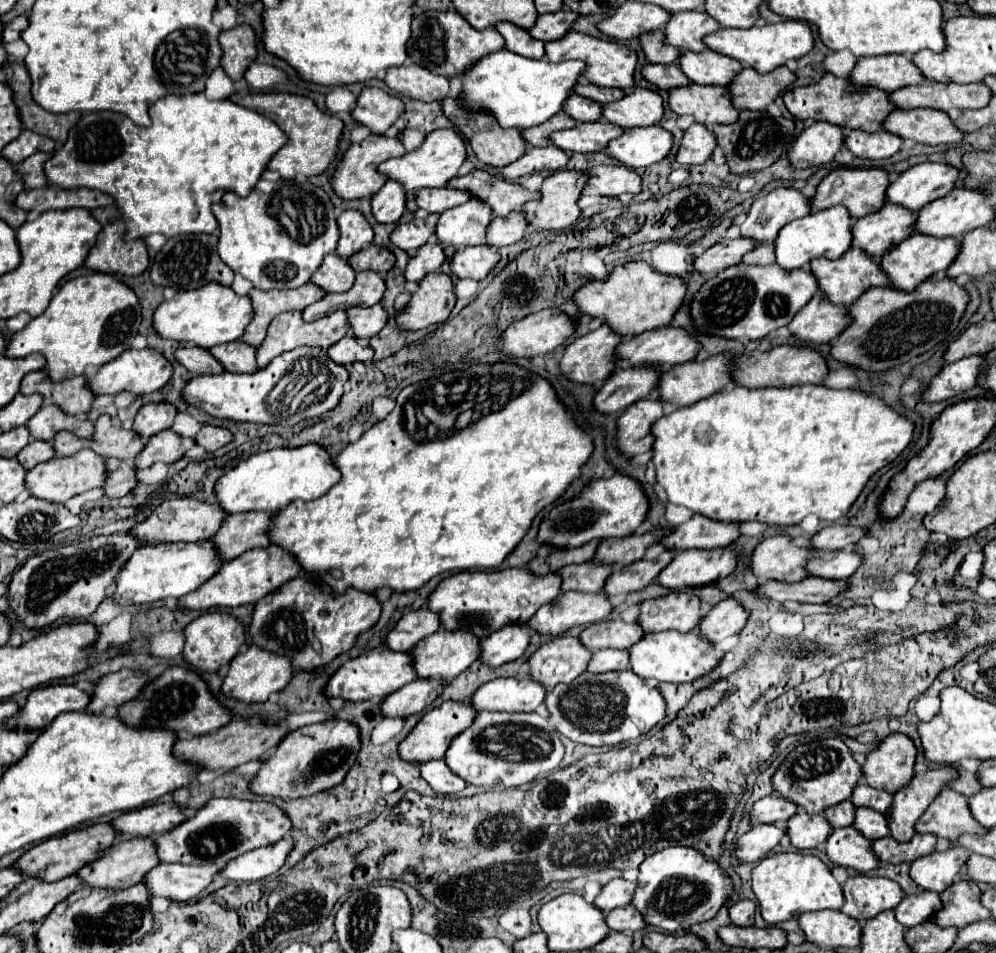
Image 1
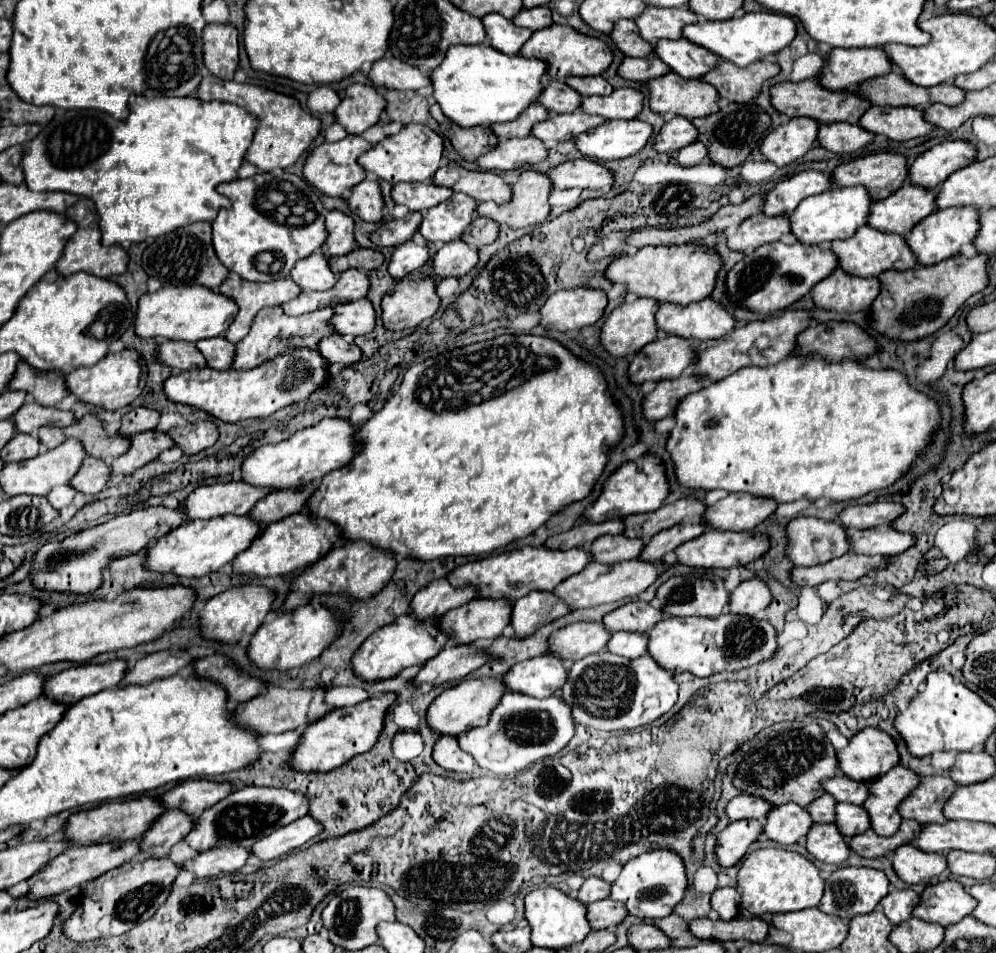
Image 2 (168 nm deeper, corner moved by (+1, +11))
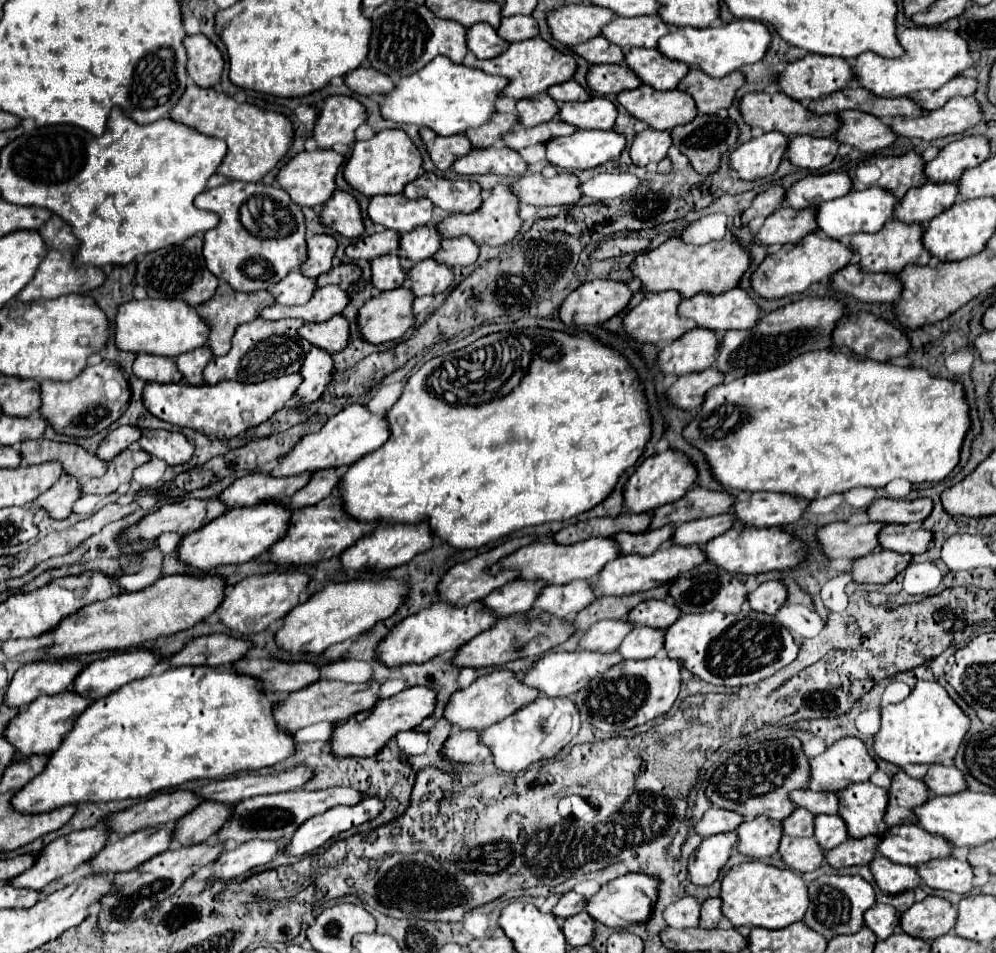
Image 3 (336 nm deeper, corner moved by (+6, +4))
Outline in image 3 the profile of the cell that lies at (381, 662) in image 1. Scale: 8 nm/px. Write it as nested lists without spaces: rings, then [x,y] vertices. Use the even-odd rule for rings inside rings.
[[[437,601],[431,603],[431,607],[403,619],[399,627],[393,627],[383,643],[379,643],[379,651],[383,651],[383,663],[423,663],[453,647],[465,645],[475,635],[487,631],[495,621],[495,611],[489,611],[481,601],[473,601],[465,607],[453,607],[447,601]]]

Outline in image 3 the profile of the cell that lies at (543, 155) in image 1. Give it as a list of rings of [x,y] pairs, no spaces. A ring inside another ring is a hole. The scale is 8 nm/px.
[[[493,145],[487,149],[473,149],[471,153],[455,159],[451,169],[459,175],[495,173],[507,177],[521,177],[527,173],[527,163],[517,151],[505,145]]]

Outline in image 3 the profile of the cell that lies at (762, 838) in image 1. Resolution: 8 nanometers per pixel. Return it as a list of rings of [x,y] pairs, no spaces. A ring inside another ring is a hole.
[[[735,831],[719,833],[701,841],[687,861],[689,881],[693,885],[711,885],[721,867],[729,861],[729,853],[735,847]]]

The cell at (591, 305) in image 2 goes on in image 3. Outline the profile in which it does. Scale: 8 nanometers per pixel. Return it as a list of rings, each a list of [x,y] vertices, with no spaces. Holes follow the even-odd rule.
[[[593,279],[577,287],[561,305],[559,319],[565,325],[597,325],[621,313],[633,297],[627,283]]]

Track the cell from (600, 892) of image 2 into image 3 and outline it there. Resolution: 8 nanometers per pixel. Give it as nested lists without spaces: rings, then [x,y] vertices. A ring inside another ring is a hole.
[[[569,891],[569,893],[565,893],[565,895],[559,899],[559,903],[553,907],[551,913],[553,913],[557,919],[567,919],[567,917],[583,911],[583,909],[585,909],[583,903],[585,903],[585,897],[577,895],[575,891]]]

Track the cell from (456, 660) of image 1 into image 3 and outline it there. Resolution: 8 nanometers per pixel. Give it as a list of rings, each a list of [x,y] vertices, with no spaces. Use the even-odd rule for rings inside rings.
[[[515,579],[499,589],[495,589],[491,595],[483,599],[483,603],[489,609],[495,609],[499,617],[513,615],[513,613],[527,613],[539,593],[543,591],[547,583],[543,579]]]

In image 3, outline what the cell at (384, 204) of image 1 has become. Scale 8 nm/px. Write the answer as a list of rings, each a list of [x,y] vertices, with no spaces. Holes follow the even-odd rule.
[[[335,191],[331,199],[319,211],[321,223],[331,231],[349,239],[357,239],[363,233],[363,219],[359,203],[345,191]]]

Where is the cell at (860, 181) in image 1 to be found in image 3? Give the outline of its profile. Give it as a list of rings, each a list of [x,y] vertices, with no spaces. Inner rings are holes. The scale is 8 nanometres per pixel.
[[[915,151],[899,157],[881,157],[879,169],[879,187],[895,193],[897,199],[903,199],[911,187],[921,187],[927,183],[927,175],[923,171],[925,161]]]

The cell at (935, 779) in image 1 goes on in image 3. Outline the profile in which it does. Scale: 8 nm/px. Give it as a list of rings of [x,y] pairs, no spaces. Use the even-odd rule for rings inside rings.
[[[867,781],[837,791],[837,797],[839,817],[845,821],[849,837],[861,839],[867,835],[879,835],[879,831],[887,829],[887,825],[883,823],[887,789],[881,789]]]

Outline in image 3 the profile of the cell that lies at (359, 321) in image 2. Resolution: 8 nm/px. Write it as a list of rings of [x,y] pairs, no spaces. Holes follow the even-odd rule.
[[[335,315],[333,319],[323,323],[305,323],[303,327],[299,327],[299,335],[327,353],[337,353],[347,345],[349,323],[345,317]]]

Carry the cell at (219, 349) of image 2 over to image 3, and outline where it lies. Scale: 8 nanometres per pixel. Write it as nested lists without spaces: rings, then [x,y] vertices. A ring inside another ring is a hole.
[[[199,347],[187,355],[179,355],[175,357],[175,363],[177,363],[177,369],[179,373],[183,375],[183,379],[189,383],[189,385],[201,385],[203,381],[203,367],[209,363],[211,359],[211,351],[207,351],[207,347]]]

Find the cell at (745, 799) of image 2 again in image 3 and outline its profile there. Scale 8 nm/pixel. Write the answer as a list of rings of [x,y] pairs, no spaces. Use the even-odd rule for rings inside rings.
[[[711,807],[701,821],[697,821],[693,825],[693,831],[699,837],[711,837],[717,833],[727,833],[727,831],[735,831],[735,827],[739,827],[739,823],[743,821],[741,815],[735,815],[731,811],[723,811],[721,807]]]

